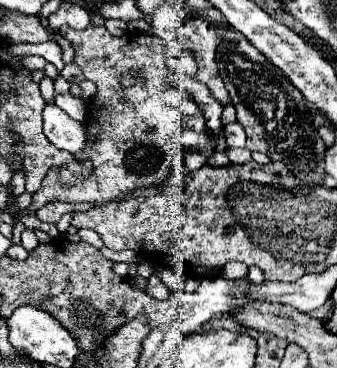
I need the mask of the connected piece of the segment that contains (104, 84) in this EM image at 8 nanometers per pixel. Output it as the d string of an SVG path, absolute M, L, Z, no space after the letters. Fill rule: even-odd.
M93 24L85 30L61 26L59 32L73 44L75 64L83 70L85 78L97 86L97 94L89 100L89 116L85 120L85 128L89 130L87 142L79 154L79 158L93 162L95 172L89 180L67 186L59 182L59 168L51 168L43 178L41 190L33 196L29 206L31 214L49 202L103 204L123 198L133 190L161 184L163 178L171 174L175 156L179 156L187 146L198 146L201 154L212 155L211 139L205 137L207 126L201 108L185 88L188 75L167 68L163 58L163 40L139 32L111 36L105 26ZM129 70L143 72L143 82L123 88L119 78Z

